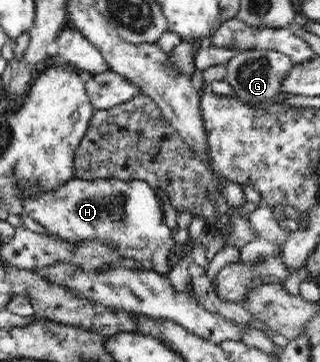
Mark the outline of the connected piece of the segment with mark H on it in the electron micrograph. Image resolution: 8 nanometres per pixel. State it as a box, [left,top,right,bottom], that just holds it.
[21,177,174,273]

